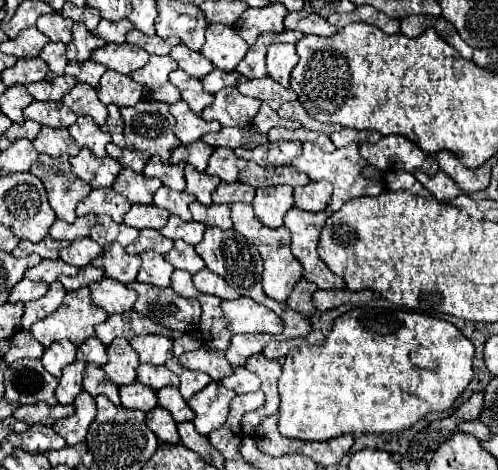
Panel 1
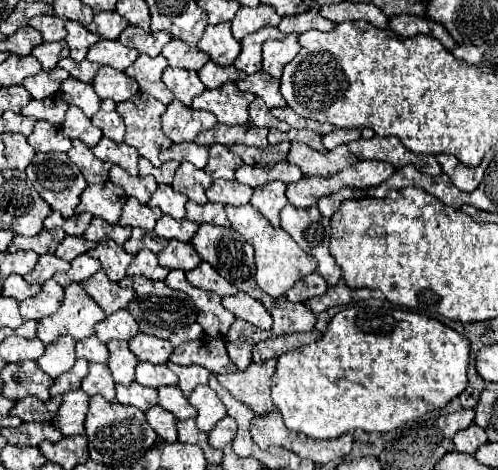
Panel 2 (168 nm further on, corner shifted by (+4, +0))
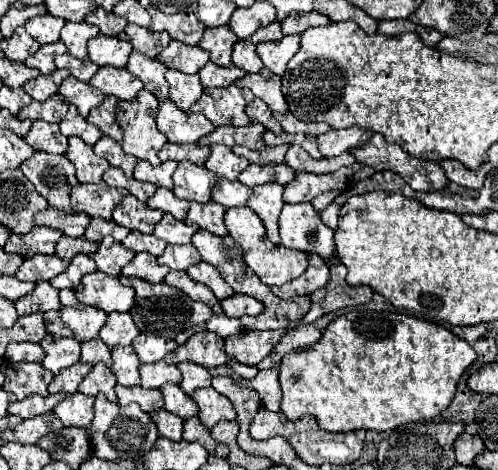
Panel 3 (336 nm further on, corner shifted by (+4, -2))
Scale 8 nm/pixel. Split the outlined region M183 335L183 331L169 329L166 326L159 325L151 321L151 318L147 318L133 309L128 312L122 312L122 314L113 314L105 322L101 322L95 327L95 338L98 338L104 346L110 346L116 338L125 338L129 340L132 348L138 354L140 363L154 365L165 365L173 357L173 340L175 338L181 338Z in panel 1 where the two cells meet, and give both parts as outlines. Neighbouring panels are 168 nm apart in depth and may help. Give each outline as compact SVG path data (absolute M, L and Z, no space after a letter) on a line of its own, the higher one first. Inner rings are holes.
M133 309L122 312L122 314L113 314L105 322L101 322L95 327L95 338L98 338L107 347L116 338L132 340L140 335L164 335L175 340L175 338L183 337L184 333L159 325Z
M140 335L129 342L140 363L165 365L173 357L173 340L164 335Z

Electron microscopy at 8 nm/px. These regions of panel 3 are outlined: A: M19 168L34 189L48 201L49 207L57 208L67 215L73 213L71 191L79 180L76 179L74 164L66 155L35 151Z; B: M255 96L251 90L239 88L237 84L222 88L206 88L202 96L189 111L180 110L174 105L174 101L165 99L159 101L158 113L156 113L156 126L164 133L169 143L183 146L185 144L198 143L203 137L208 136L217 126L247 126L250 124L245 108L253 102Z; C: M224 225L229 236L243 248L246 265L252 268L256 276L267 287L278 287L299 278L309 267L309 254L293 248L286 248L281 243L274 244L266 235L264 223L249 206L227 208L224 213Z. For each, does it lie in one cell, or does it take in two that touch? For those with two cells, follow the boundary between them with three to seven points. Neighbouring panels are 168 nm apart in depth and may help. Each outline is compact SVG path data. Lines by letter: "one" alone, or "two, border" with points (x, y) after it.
A: one
B: two, border (188, 112), (202, 113), (211, 121), (214, 127)
C: one

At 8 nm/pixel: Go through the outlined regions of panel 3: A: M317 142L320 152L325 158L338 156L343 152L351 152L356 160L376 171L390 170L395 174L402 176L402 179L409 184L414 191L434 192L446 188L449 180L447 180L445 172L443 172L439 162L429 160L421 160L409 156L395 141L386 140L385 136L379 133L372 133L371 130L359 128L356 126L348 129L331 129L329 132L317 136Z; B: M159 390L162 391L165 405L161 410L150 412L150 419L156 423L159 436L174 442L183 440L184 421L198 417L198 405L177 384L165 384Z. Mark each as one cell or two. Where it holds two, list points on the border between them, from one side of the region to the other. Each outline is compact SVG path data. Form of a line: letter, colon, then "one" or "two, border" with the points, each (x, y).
A: two, border (373, 133), (363, 143), (348, 150)
B: two, border (163, 409), (179, 415), (184, 420)

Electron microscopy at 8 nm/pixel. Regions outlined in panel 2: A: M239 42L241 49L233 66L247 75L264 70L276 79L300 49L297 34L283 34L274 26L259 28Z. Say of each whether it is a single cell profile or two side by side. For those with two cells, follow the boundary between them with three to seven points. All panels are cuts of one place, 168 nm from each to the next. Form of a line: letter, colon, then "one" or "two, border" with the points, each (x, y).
A: two, border (287, 35), (282, 39), (268, 38), (261, 45), (262, 69)

